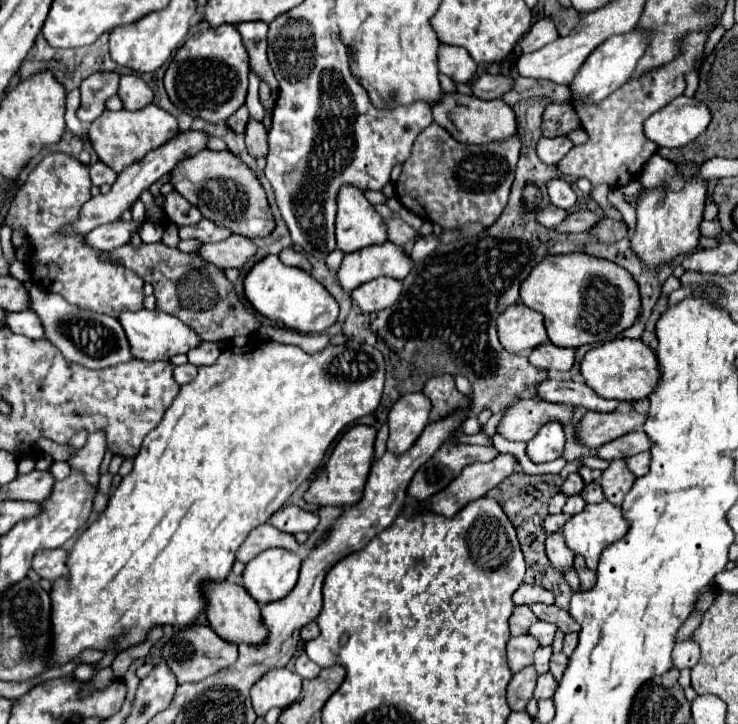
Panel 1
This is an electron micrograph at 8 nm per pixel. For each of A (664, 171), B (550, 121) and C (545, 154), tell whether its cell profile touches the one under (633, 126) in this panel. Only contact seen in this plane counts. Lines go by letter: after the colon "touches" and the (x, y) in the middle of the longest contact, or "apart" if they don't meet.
A: touches (646, 162)
B: touches (578, 117)
C: touches (565, 155)

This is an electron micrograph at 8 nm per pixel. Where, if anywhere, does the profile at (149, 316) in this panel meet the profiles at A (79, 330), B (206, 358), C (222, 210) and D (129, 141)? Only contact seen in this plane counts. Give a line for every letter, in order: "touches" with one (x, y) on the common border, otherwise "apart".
A: touches (125, 336)
B: touches (192, 347)
C: apart
D: apart

